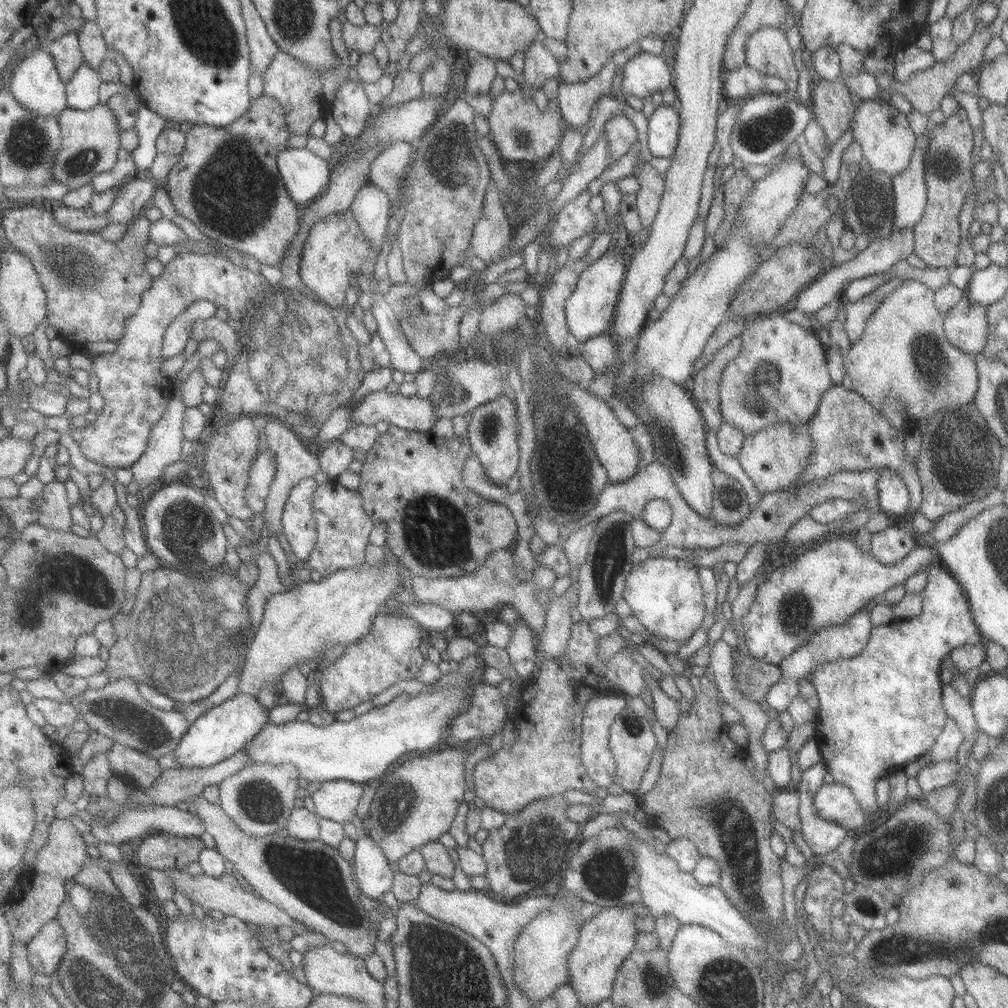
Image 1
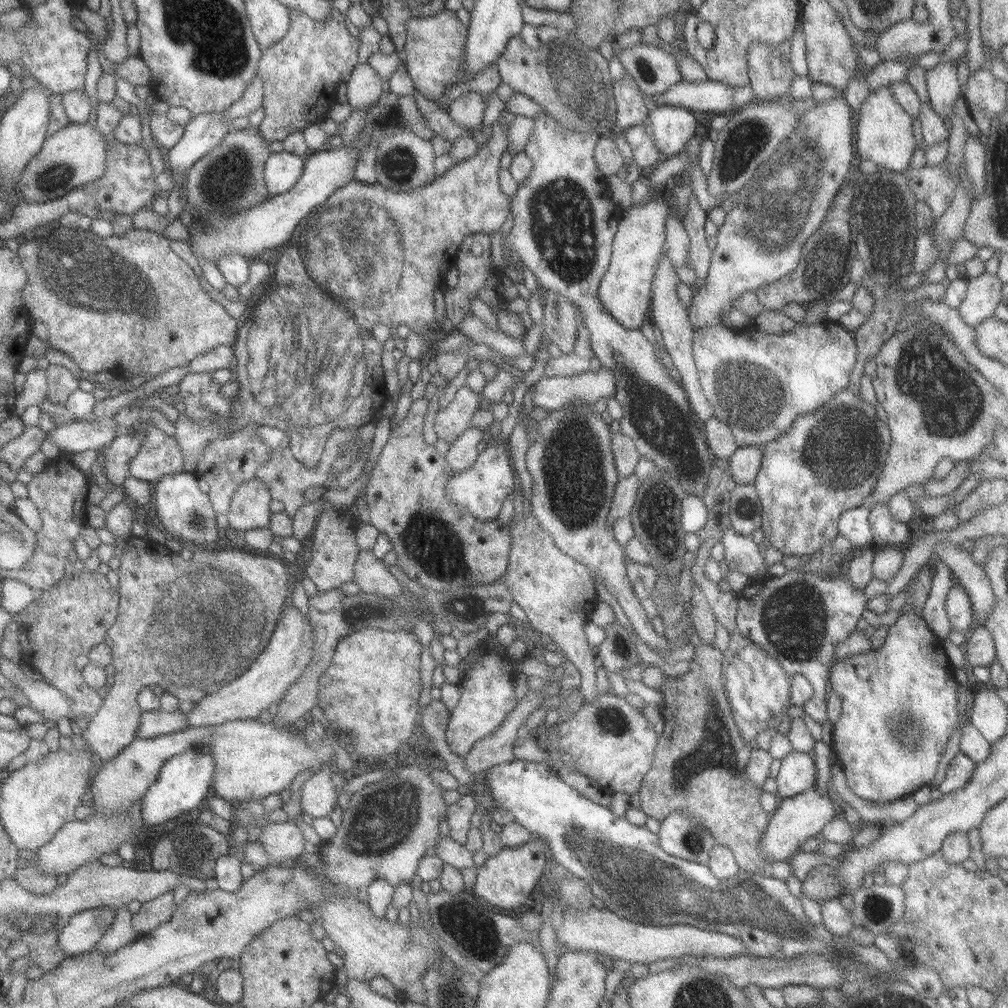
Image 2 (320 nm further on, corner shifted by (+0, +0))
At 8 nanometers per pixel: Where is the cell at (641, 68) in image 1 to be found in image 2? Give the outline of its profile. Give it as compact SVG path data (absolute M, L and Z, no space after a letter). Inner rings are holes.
M640 43L631 48L617 51L615 56L624 72L647 96L663 94L680 80L676 59L656 48L655 43Z

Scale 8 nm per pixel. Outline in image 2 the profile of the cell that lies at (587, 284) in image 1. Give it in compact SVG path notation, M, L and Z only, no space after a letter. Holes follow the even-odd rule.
M658 196L647 203L628 205L621 221L618 221L617 233L614 235L613 251L610 263L602 281L599 282L597 298L601 308L611 315L623 327L631 330L640 329L645 322L649 308L649 287L653 279L655 265L664 251L665 230L663 224L669 216L671 204Z

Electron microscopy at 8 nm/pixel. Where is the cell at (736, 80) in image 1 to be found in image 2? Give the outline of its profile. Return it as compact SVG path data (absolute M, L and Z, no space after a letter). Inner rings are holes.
M711 80L677 81L654 98L655 106L680 106L691 113L727 114L731 110L732 87Z

